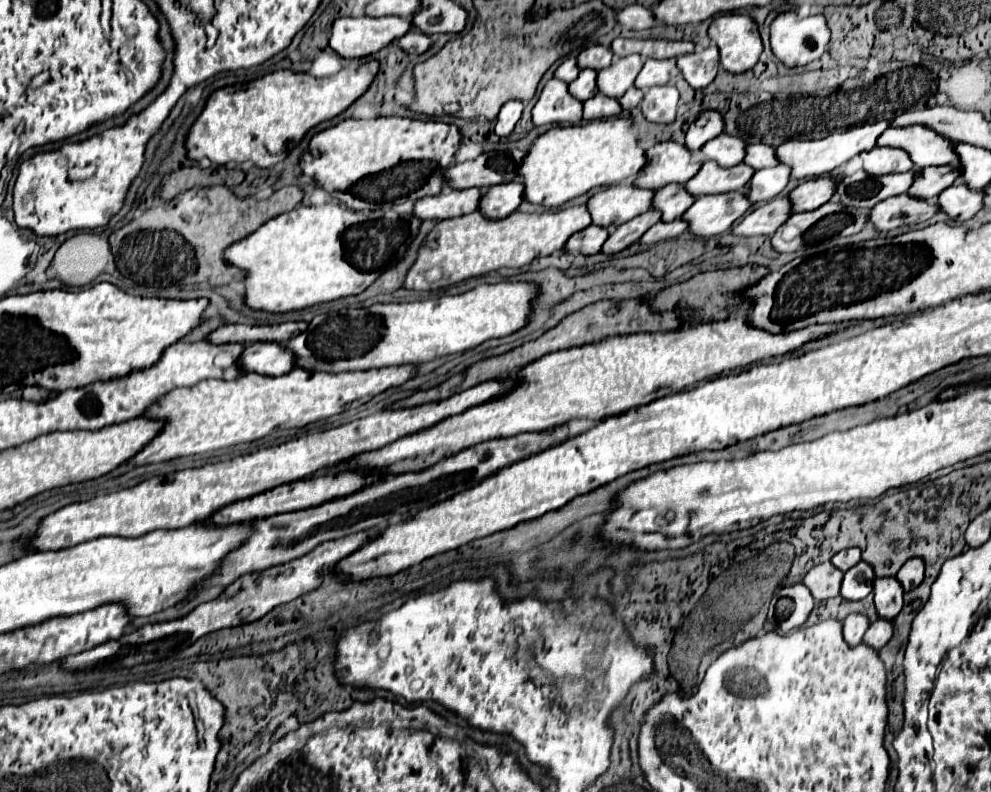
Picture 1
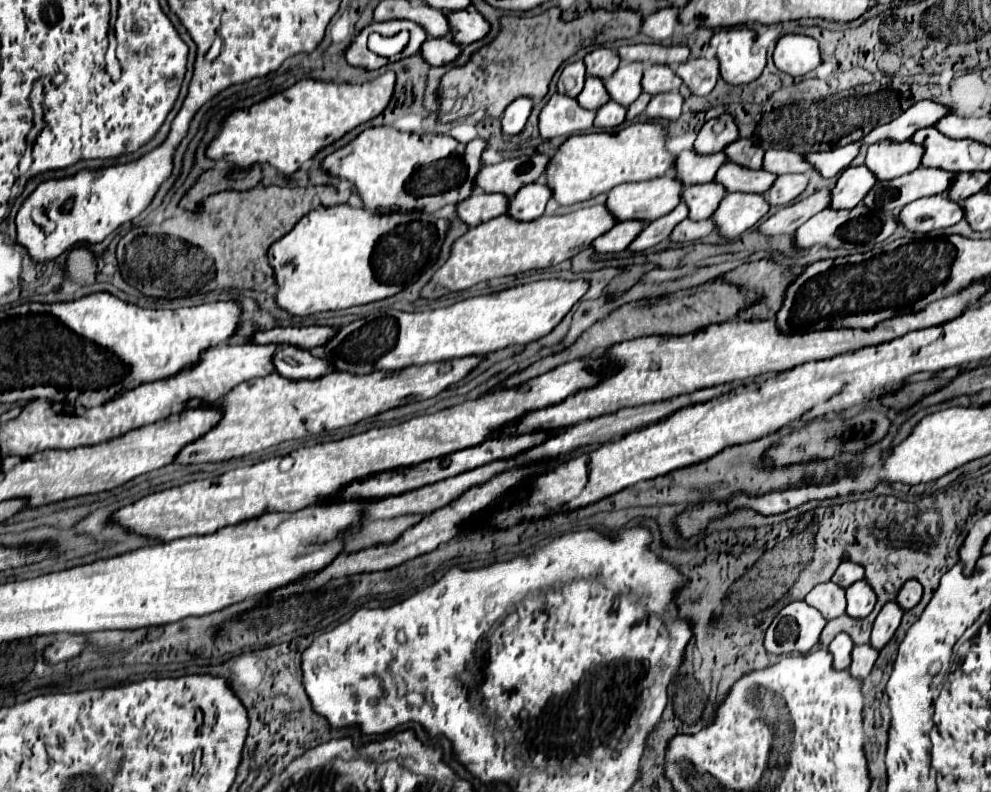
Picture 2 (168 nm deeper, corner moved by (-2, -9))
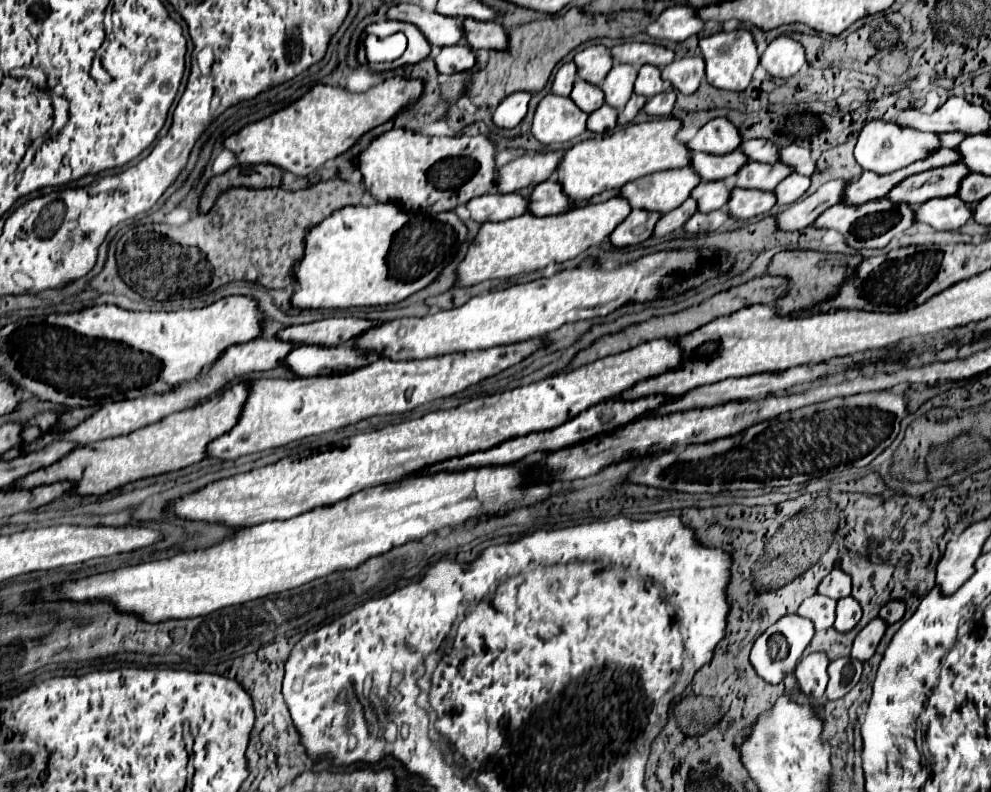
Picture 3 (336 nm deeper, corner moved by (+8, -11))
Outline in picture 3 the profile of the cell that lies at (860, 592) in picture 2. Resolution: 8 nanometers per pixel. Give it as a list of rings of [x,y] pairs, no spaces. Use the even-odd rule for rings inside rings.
[[[847,596],[837,602],[837,618],[833,626],[839,632],[851,630],[859,620],[861,620],[861,604],[853,596]]]

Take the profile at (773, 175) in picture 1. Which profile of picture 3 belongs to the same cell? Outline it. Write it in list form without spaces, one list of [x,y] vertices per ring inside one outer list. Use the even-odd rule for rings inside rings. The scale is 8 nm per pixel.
[[[795,172],[791,176],[783,178],[779,182],[779,186],[773,190],[777,196],[777,204],[783,206],[783,204],[791,204],[791,202],[799,200],[805,194],[805,190],[809,188],[809,184],[811,184],[811,180],[807,176],[801,176]]]

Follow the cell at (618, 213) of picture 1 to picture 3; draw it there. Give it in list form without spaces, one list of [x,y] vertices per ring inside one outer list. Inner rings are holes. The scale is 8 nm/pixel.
[[[691,166],[679,170],[663,170],[647,178],[627,182],[623,188],[619,188],[619,196],[625,198],[631,208],[667,214],[689,198],[699,180],[701,178],[691,170]]]

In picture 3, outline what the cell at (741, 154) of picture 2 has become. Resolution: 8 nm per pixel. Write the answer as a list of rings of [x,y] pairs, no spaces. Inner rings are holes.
[[[743,140],[739,150],[753,162],[765,162],[765,164],[777,162],[777,148],[769,140]]]

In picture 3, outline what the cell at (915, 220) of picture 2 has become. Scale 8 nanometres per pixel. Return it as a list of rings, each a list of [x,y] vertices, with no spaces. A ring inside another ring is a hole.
[[[931,198],[915,210],[915,220],[935,230],[957,230],[971,218],[971,208],[959,198]]]

